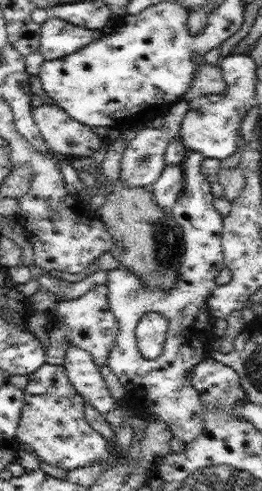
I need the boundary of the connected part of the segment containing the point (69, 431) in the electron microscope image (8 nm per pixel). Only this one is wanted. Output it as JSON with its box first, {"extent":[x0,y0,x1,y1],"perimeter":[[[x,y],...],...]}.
{"extent":[16,363,114,471],"perimeter":[[[45,363],[35,372],[28,374],[28,378],[28,384],[22,390],[24,403],[16,430],[16,438],[21,443],[31,446],[45,464],[67,471],[111,458],[114,442],[108,441],[85,419],[86,402],[69,382],[63,365]]]}

